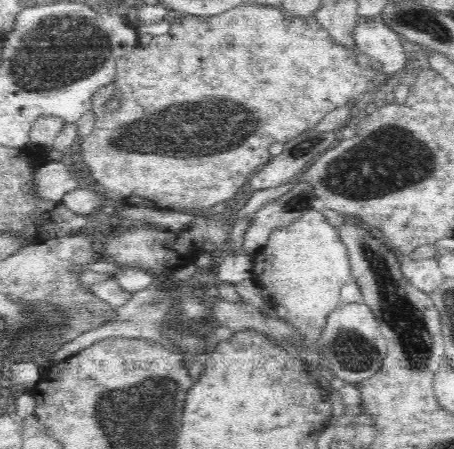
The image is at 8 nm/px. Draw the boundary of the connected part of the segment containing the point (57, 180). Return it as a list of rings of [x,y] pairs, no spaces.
[[[47,160],[33,174],[33,192],[42,200],[61,200],[67,192],[78,188],[79,182],[60,160]]]

